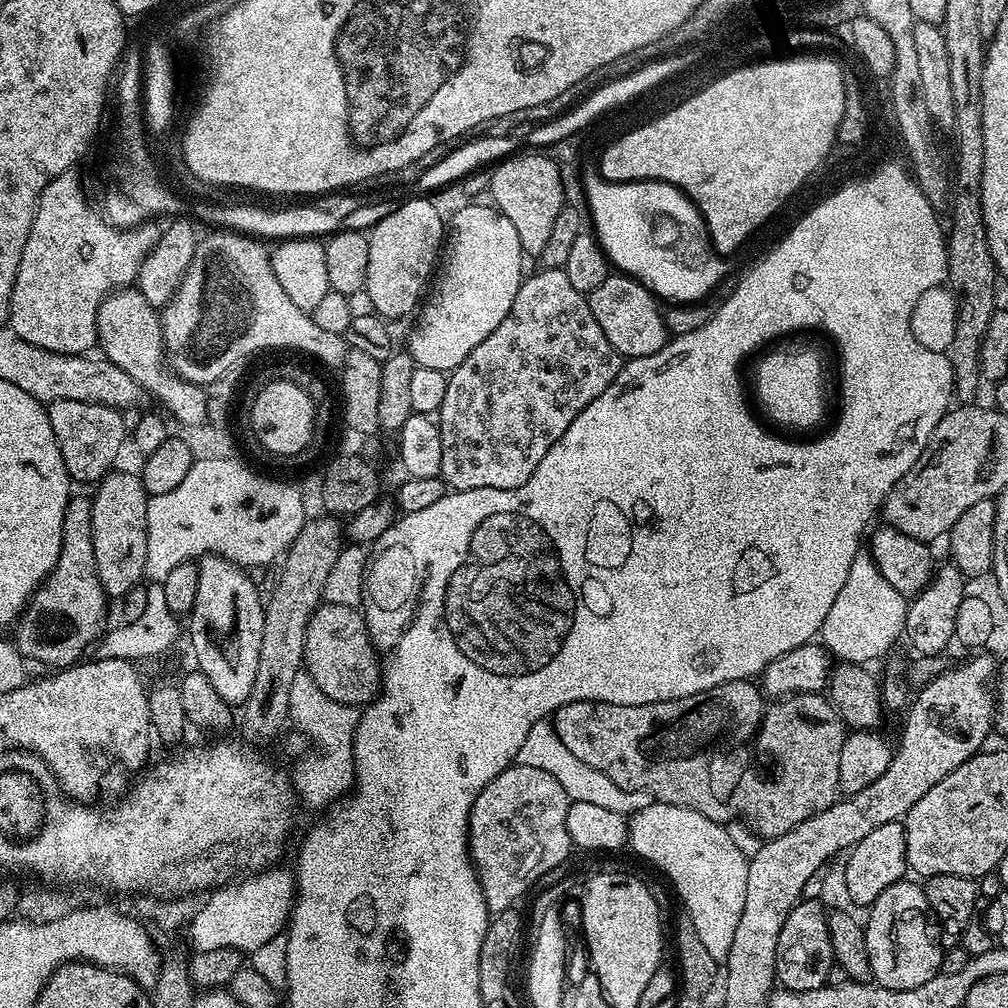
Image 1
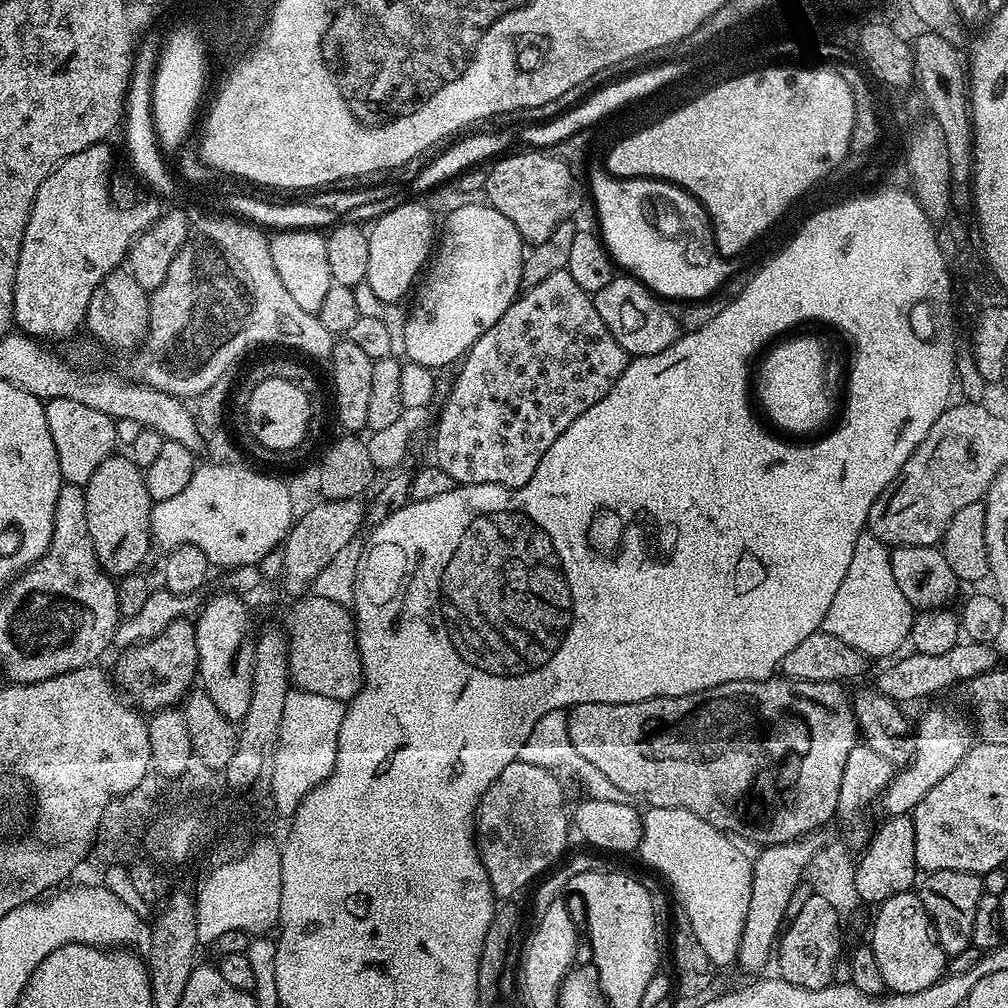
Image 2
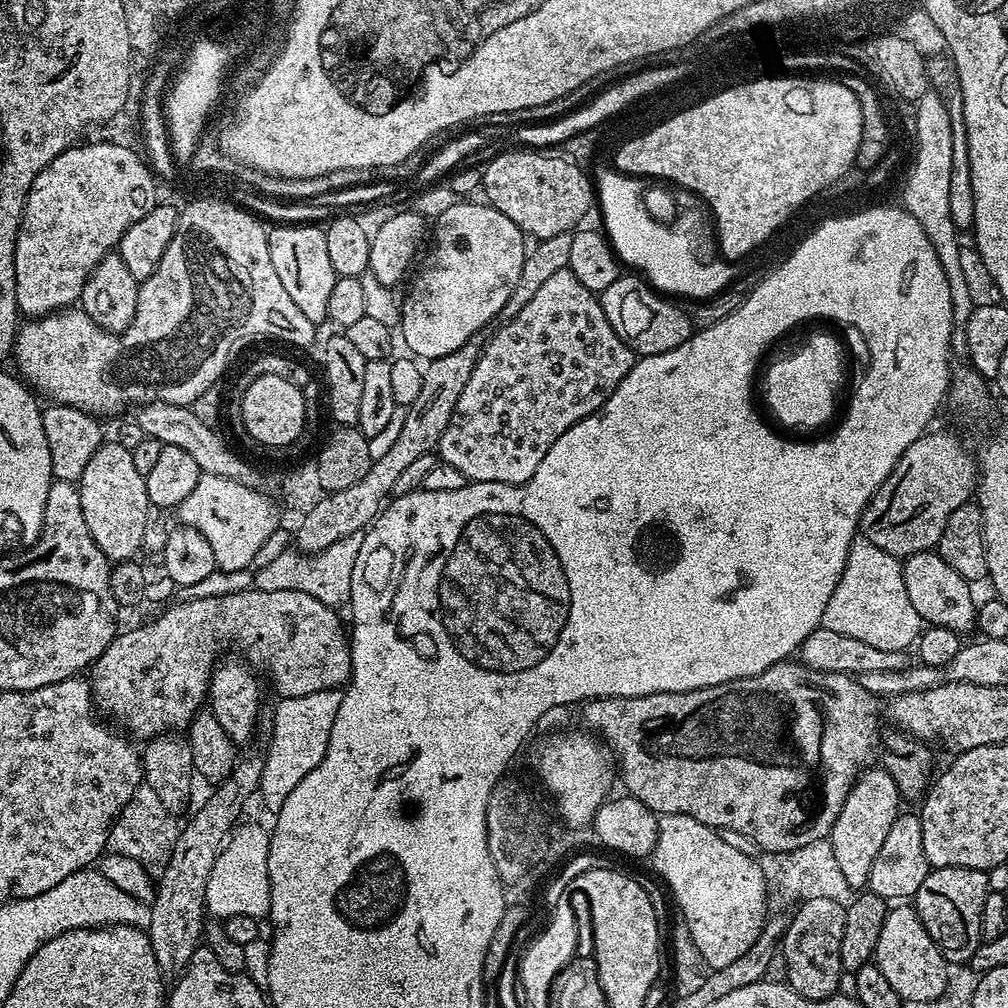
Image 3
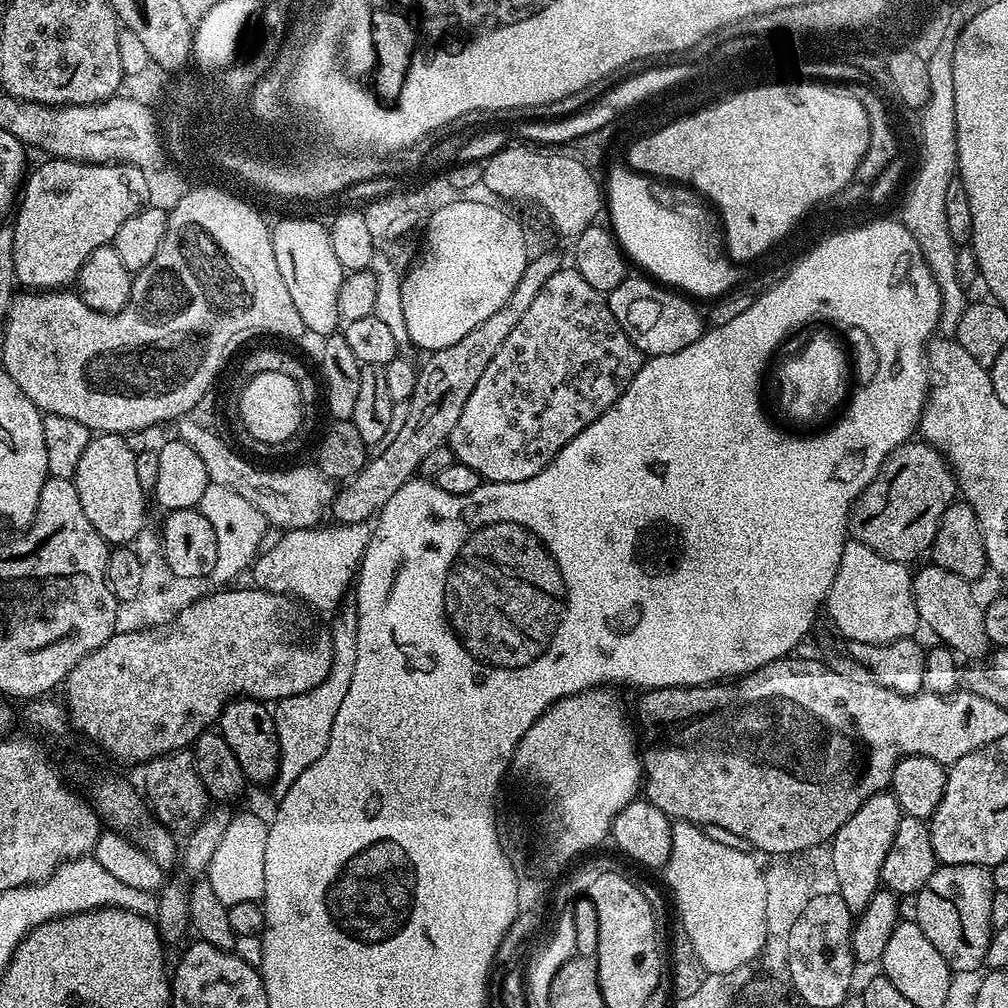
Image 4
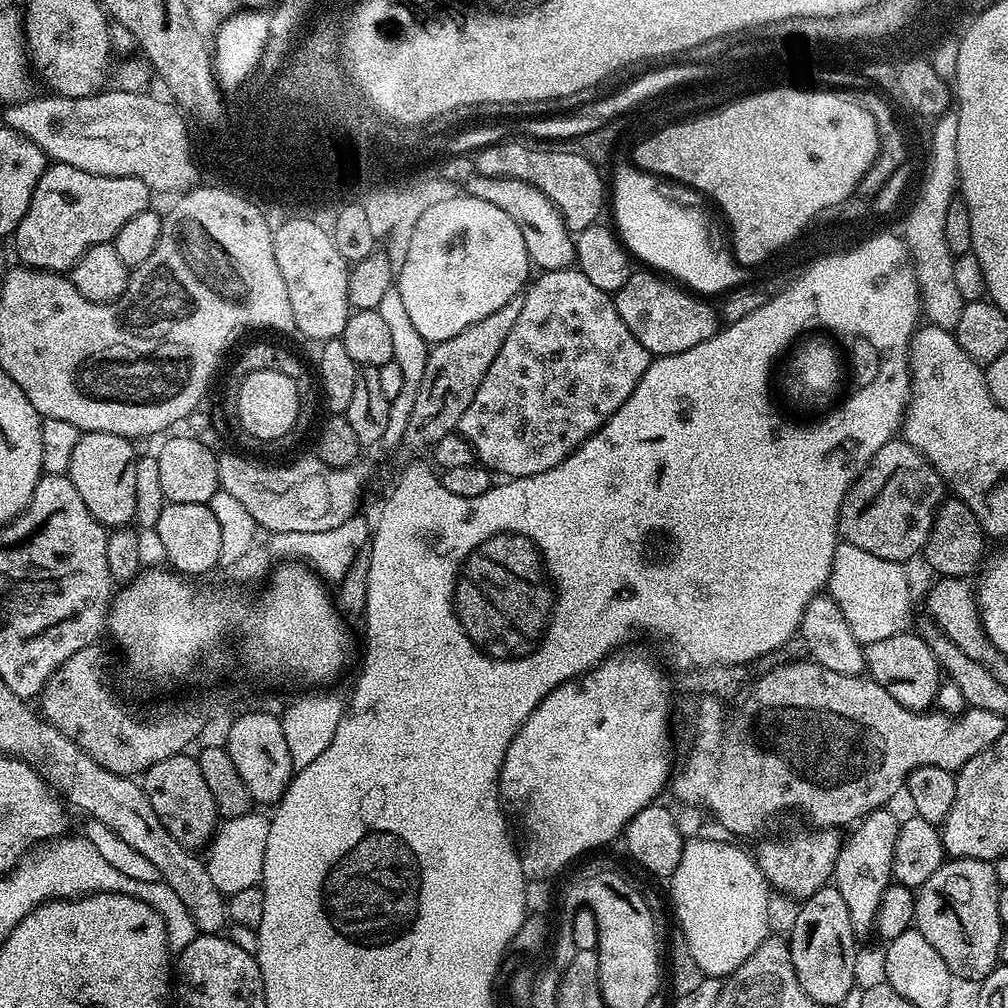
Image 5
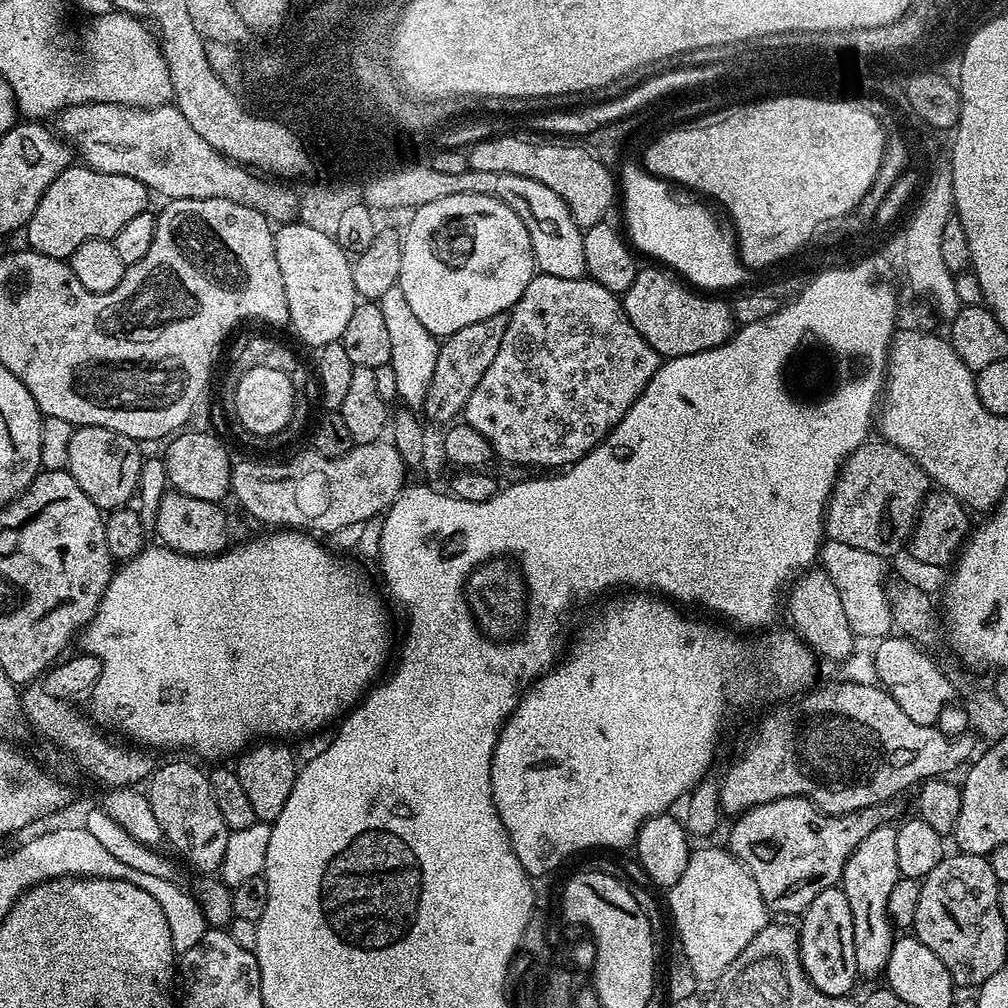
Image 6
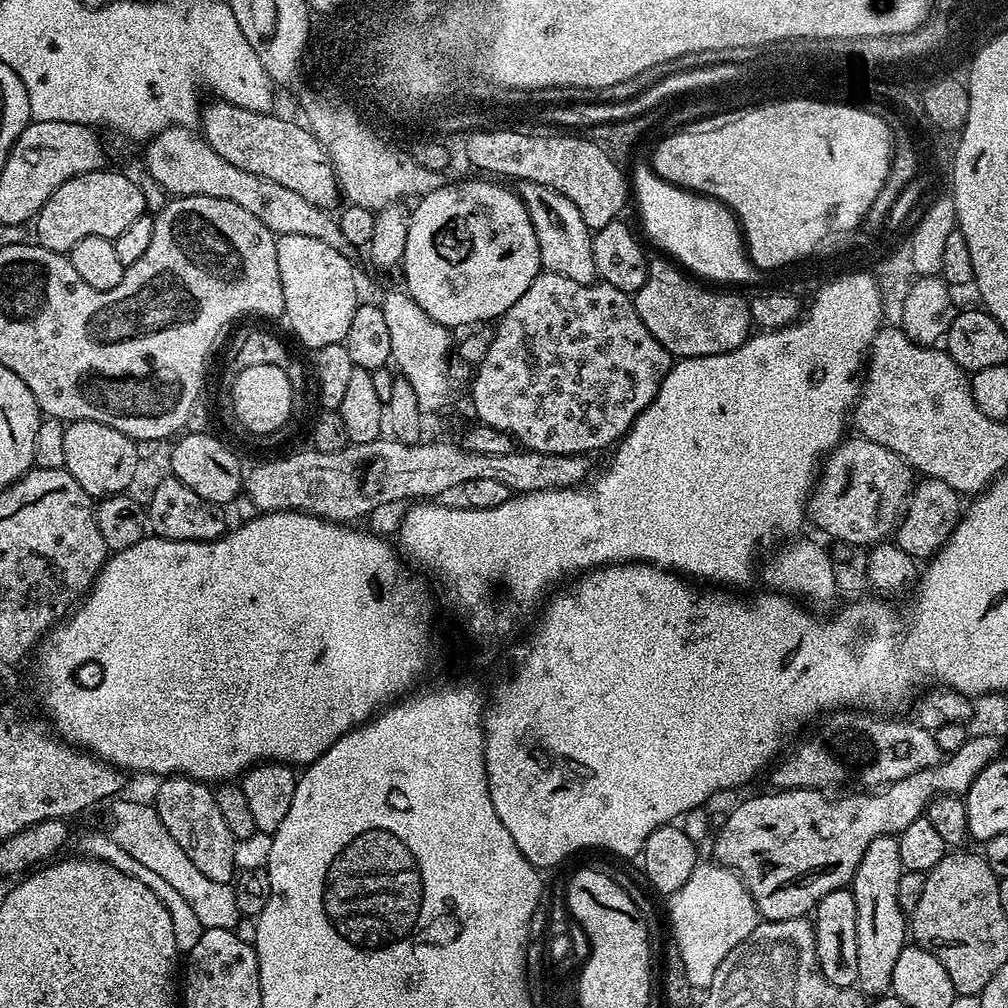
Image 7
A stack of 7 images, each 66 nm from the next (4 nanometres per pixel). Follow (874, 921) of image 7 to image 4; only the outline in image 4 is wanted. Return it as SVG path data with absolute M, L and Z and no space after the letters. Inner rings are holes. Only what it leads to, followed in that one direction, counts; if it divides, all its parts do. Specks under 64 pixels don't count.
M891 791L875 792L867 802L858 806L858 810L854 810L852 817L836 831L830 841L830 867L837 876L837 892L853 913L859 914L882 887L882 862L886 862L886 854L890 850L890 842L894 842L894 834L898 834L901 815L900 803Z

